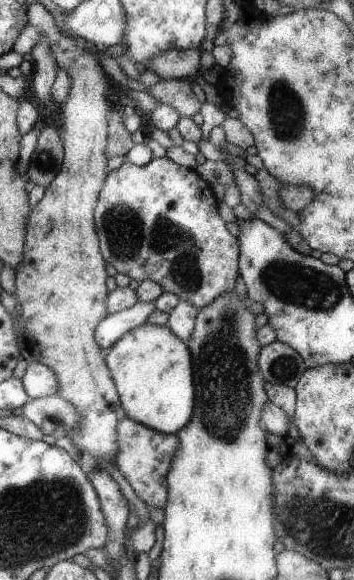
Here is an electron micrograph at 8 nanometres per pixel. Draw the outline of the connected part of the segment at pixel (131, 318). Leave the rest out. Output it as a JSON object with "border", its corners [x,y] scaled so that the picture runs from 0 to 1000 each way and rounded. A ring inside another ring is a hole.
{"border":[[[387,519],[373,529],[302,543],[297,552],[280,555],[274,566],[280,597],[308,602],[347,576],[359,576],[376,566],[415,557],[421,541],[438,533],[438,519],[421,522]]]}

